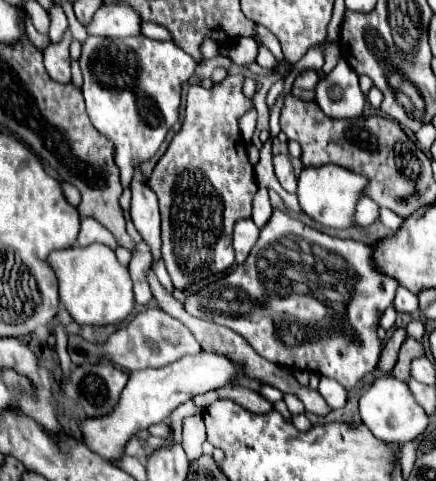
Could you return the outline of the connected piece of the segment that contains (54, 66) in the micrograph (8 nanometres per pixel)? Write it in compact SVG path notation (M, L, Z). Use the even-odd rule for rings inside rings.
M66 32L62 42L50 44L44 52L44 66L48 70L48 76L54 82L60 82L60 84L70 82L70 52L68 52L68 48L72 41L73 37L70 36L70 32Z

